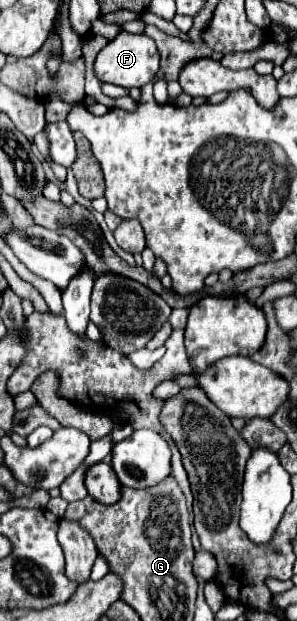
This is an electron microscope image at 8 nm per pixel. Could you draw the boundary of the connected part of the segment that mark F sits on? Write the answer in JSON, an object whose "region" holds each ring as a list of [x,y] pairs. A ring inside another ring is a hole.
{"region":[[[120,31],[96,57],[94,61],[94,73],[102,83],[112,83],[124,89],[132,87],[144,87],[146,83],[152,83],[158,73],[158,49],[156,43],[146,35],[132,35],[126,31]]]}

